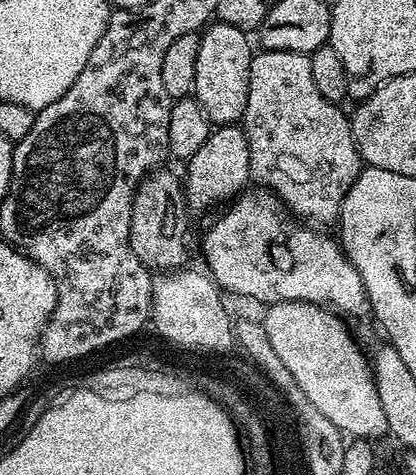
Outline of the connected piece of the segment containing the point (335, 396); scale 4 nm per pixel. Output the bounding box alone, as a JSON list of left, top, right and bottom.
[261,301,388,441]

